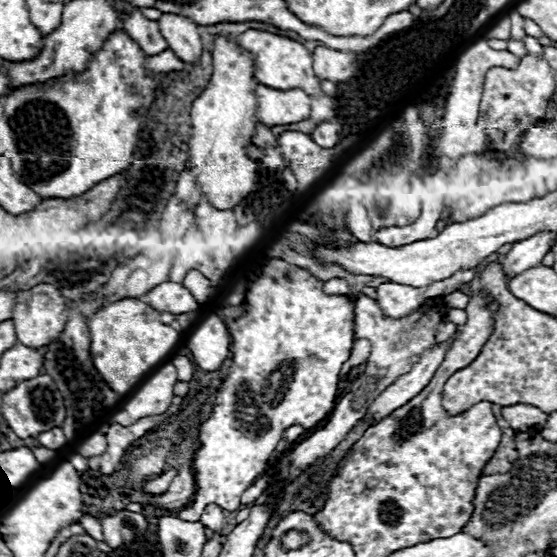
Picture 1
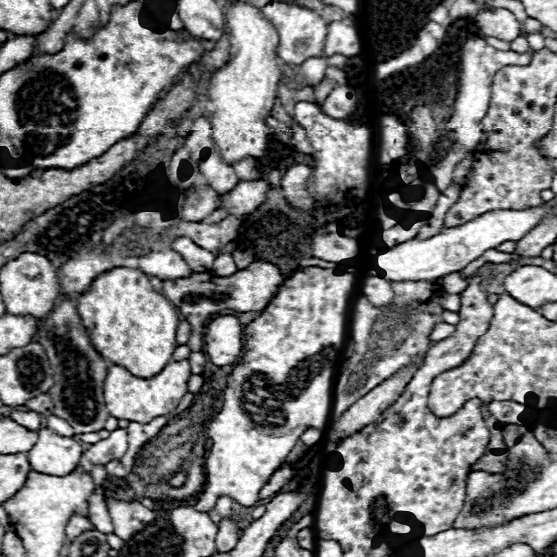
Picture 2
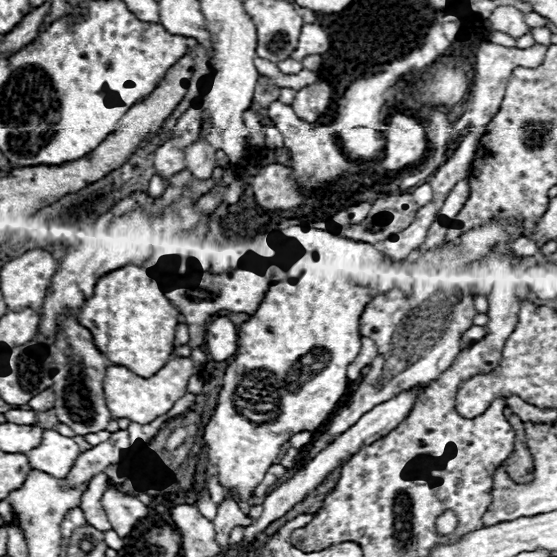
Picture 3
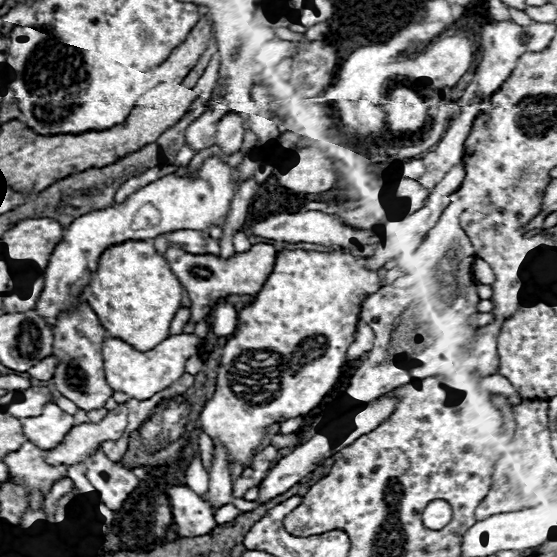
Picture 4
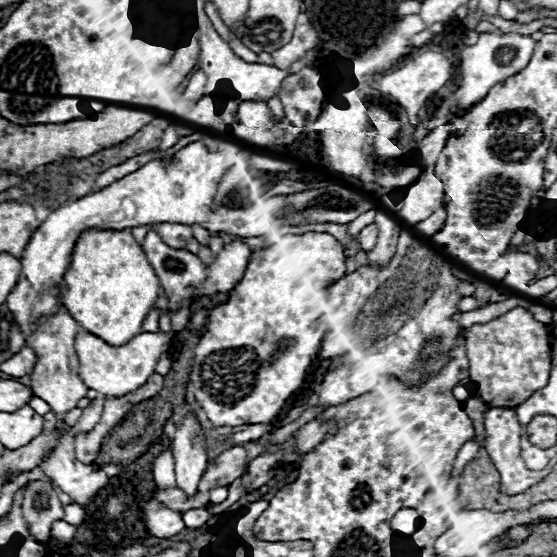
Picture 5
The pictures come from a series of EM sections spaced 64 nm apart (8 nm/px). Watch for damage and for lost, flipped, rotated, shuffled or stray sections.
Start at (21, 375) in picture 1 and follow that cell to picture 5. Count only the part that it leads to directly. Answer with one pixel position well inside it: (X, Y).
(0, 275)

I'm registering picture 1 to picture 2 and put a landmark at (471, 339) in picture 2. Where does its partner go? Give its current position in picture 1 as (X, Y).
(482, 340)

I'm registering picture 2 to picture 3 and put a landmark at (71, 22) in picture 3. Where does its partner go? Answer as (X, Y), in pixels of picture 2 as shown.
(88, 23)

